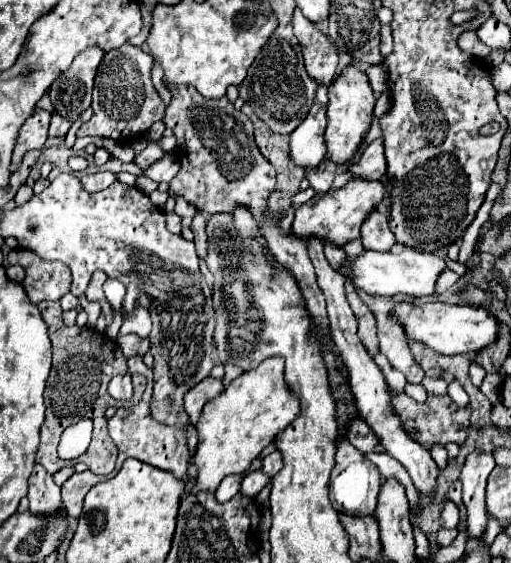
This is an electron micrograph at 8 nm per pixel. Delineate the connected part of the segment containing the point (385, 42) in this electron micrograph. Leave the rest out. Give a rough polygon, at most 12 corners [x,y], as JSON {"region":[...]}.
{"region":[[381,23],[381,53],[387,57],[393,49],[389,23]]}

